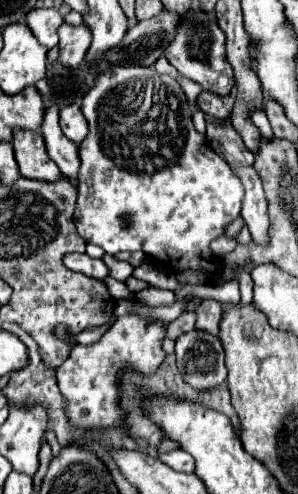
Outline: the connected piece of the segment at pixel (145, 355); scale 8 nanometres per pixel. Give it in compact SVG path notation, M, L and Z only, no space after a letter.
M139 314L121 316L105 336L91 346L75 346L69 358L57 368L57 382L67 398L67 416L73 424L95 428L95 426L115 426L121 418L121 410L117 404L115 384L119 380L121 370L129 364L131 368L153 374L157 366L163 362L163 340L165 340L165 322L163 320L147 320Z

